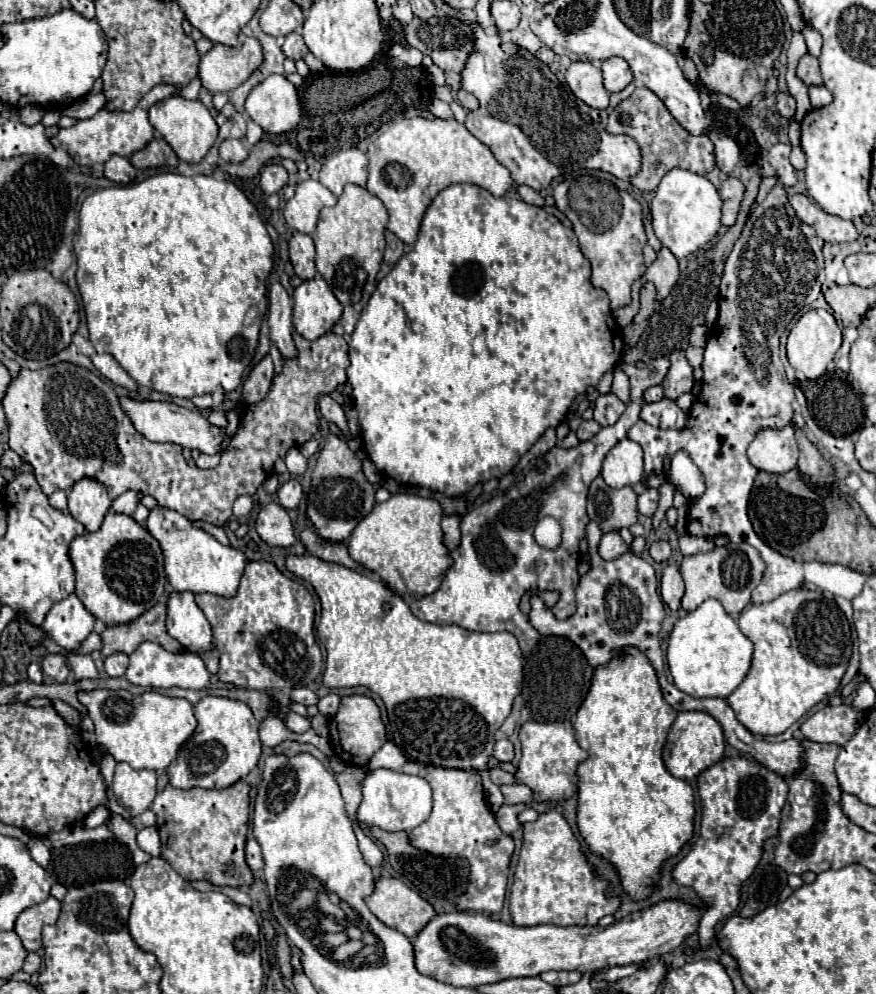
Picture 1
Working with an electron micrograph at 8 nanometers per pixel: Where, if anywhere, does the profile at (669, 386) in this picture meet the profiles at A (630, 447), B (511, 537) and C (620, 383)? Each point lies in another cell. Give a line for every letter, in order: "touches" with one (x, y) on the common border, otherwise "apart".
A: apart
B: touches (667, 371)
C: apart

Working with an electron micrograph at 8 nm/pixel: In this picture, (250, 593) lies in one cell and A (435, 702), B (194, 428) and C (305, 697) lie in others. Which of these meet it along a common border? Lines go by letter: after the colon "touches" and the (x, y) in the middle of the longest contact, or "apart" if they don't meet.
A: touches (320, 647)
B: apart
C: touches (301, 686)

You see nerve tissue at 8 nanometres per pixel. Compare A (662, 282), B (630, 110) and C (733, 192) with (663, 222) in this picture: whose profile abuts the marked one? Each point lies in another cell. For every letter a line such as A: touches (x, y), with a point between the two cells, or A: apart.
A: touches (670, 251)
B: touches (679, 168)
C: touches (721, 204)

